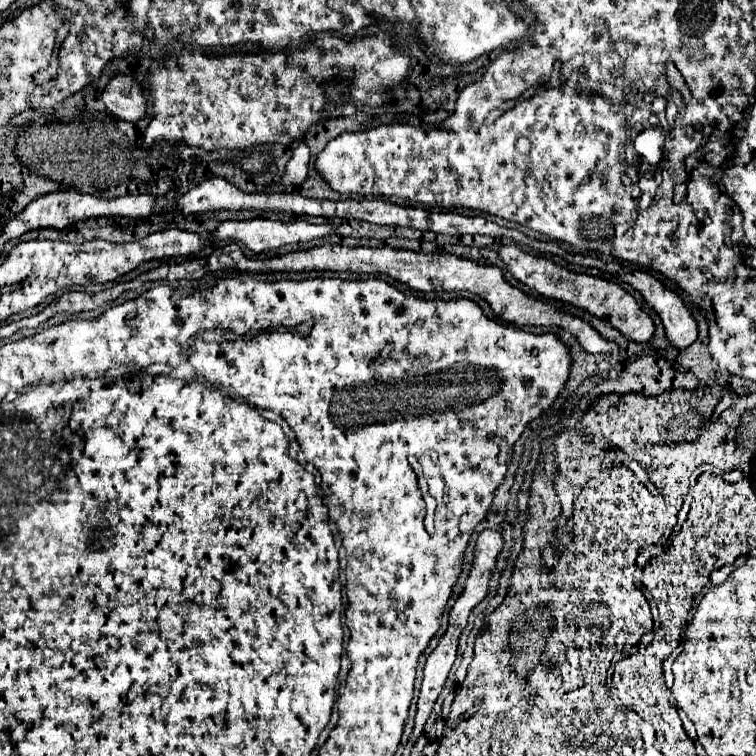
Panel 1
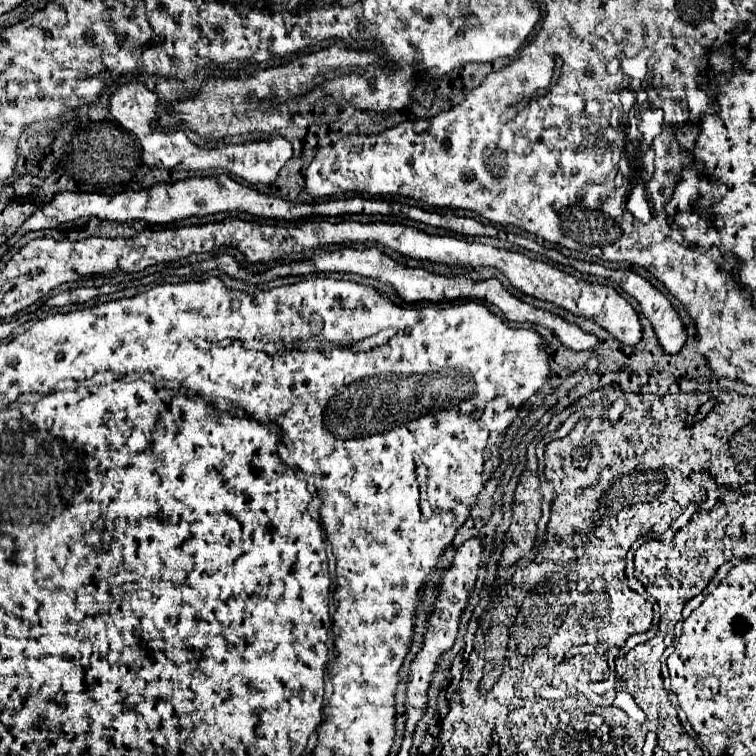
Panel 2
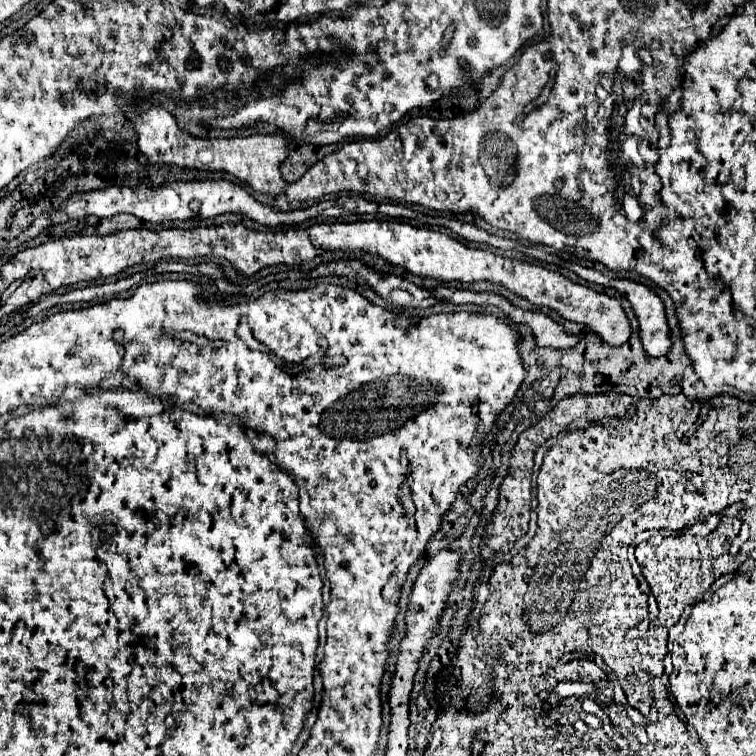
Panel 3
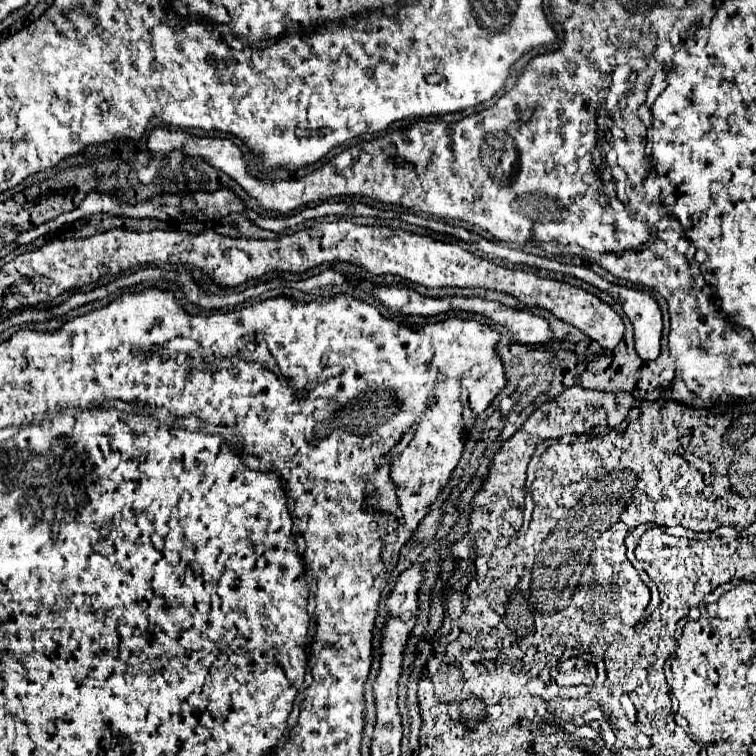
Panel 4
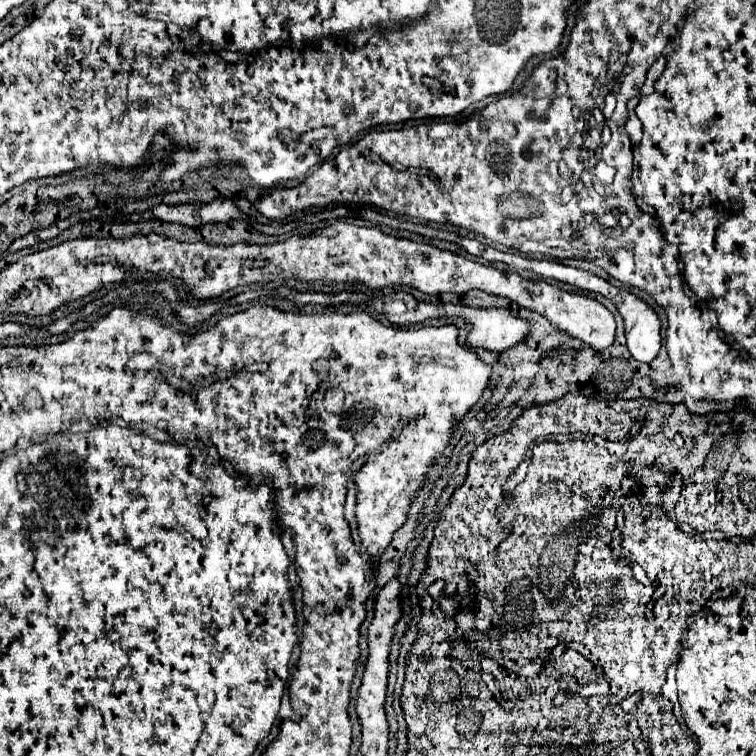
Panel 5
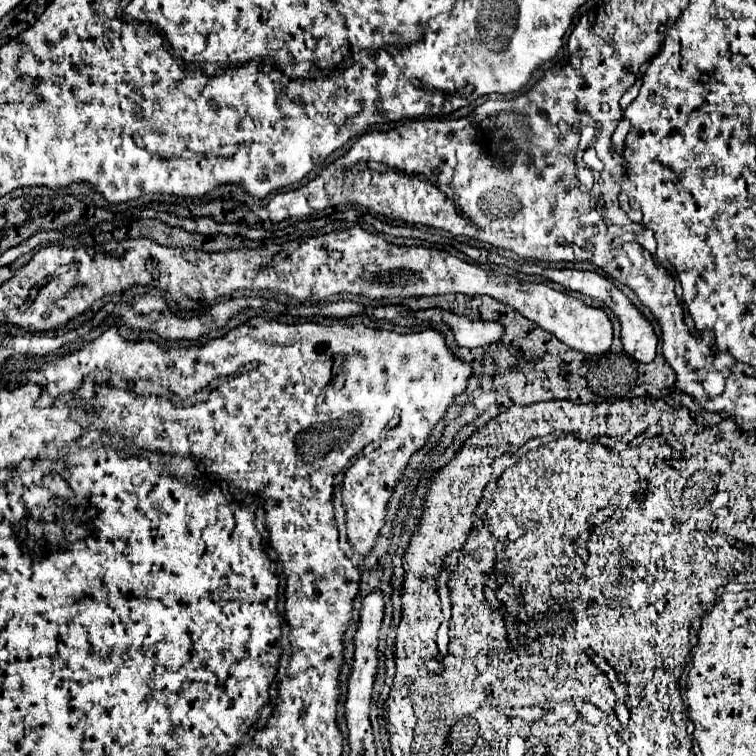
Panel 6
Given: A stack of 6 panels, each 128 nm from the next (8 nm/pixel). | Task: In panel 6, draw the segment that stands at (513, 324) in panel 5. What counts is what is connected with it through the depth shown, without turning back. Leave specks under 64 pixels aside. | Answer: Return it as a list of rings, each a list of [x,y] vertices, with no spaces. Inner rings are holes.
[[[434,314],[432,322],[448,324],[452,328],[452,332],[454,332],[456,344],[466,346],[466,348],[498,342],[502,332],[504,332],[502,324],[498,324],[498,322],[470,322],[470,320],[462,318],[462,316],[456,316],[456,314],[448,314],[448,316]]]

